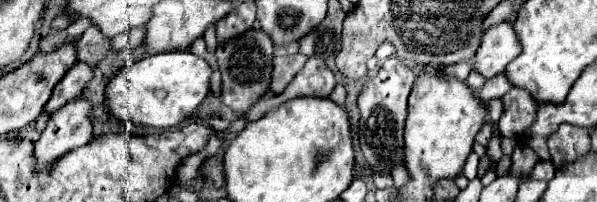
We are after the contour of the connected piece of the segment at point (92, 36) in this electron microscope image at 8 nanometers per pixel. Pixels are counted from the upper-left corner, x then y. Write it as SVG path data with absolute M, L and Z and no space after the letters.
M88 28L78 40L76 40L76 56L78 62L90 64L94 66L96 62L100 62L110 50L110 40L102 36L102 32L98 32L98 28Z

